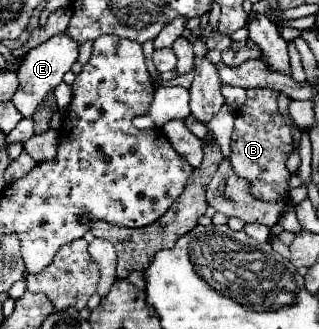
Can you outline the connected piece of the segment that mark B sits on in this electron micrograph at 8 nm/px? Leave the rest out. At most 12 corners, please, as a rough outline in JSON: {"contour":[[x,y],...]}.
{"contour":[[249,89],[231,163],[251,193],[287,201],[291,131],[279,91]]}

